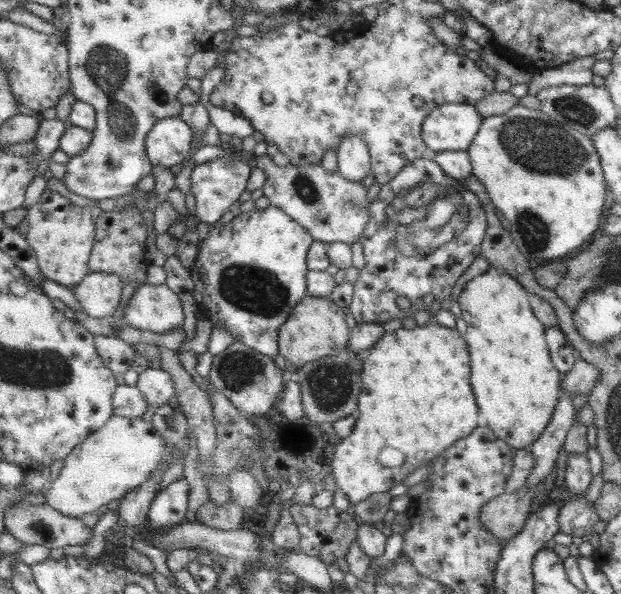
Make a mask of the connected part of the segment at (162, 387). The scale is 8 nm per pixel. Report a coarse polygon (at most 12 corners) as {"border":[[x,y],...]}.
{"border":[[163,368],[142,372],[138,386],[153,409],[176,400],[176,381]]}

